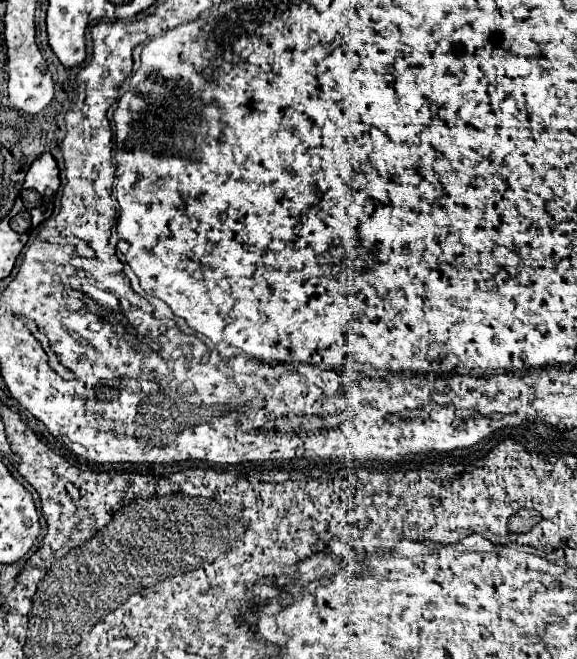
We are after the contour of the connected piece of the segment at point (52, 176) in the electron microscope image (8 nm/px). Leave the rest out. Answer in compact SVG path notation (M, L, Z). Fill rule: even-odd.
M43 153L39 159L33 161L33 165L27 171L25 189L35 189L37 193L45 193L45 189L59 189L59 167L51 153Z

